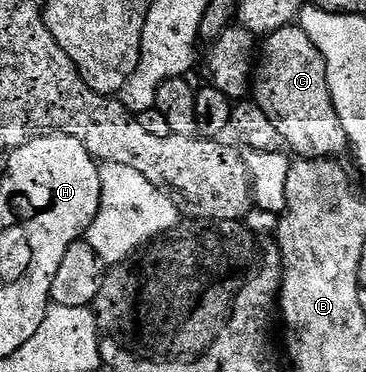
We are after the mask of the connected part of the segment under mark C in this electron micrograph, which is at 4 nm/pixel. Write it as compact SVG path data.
M290 24L266 35L257 54L251 96L296 157L324 158L334 145L346 147L339 114L333 108L329 92L324 57L302 26Z

